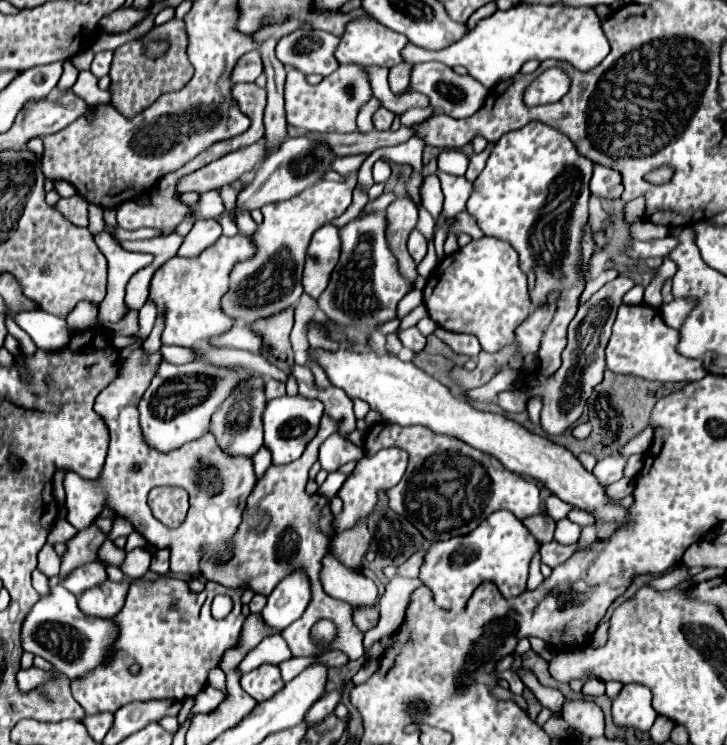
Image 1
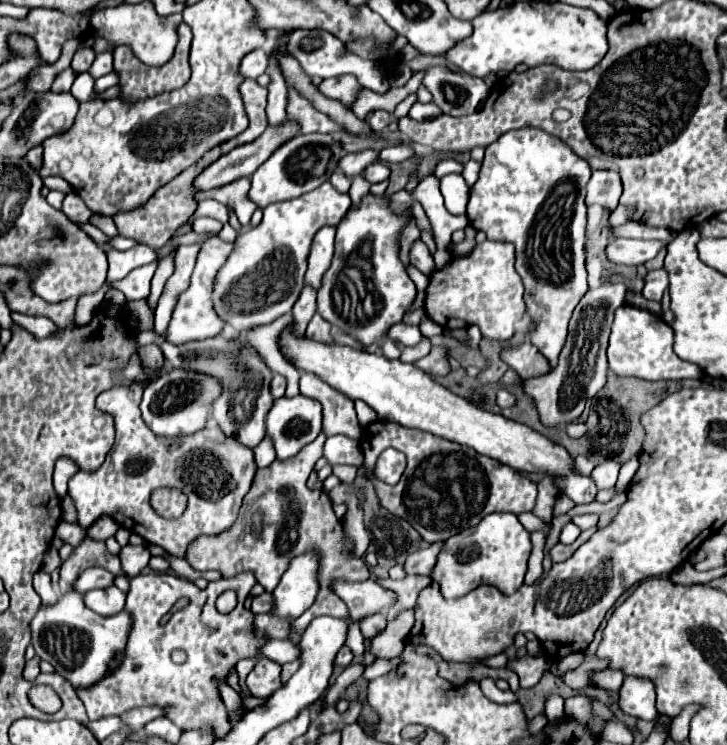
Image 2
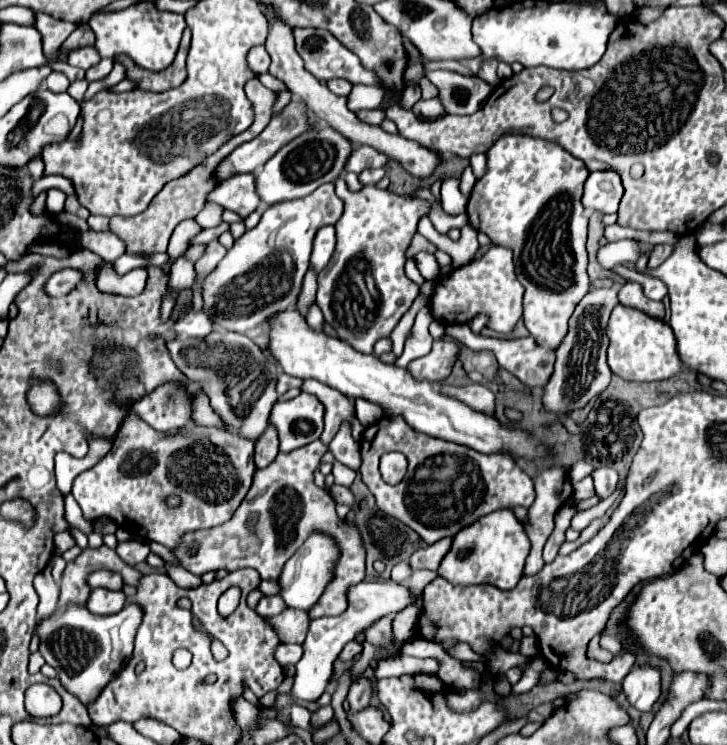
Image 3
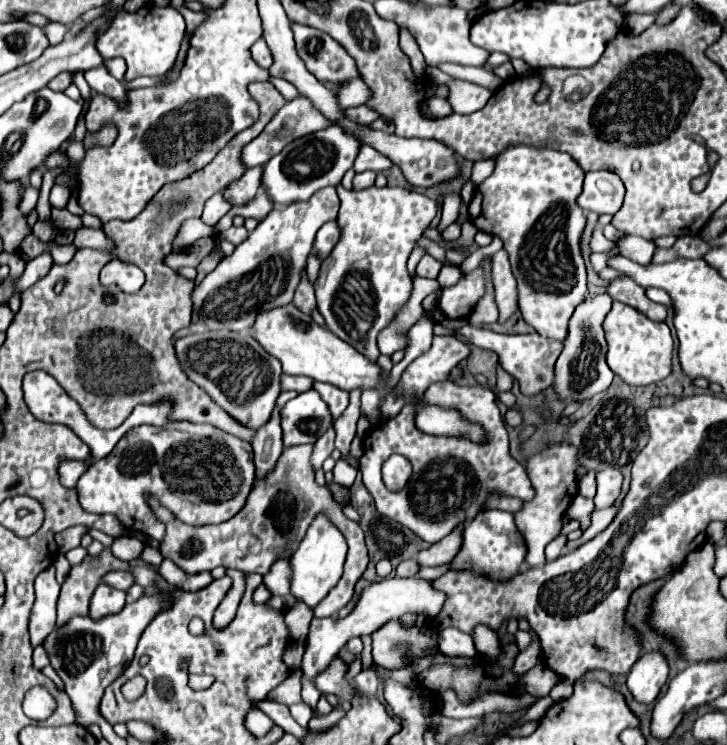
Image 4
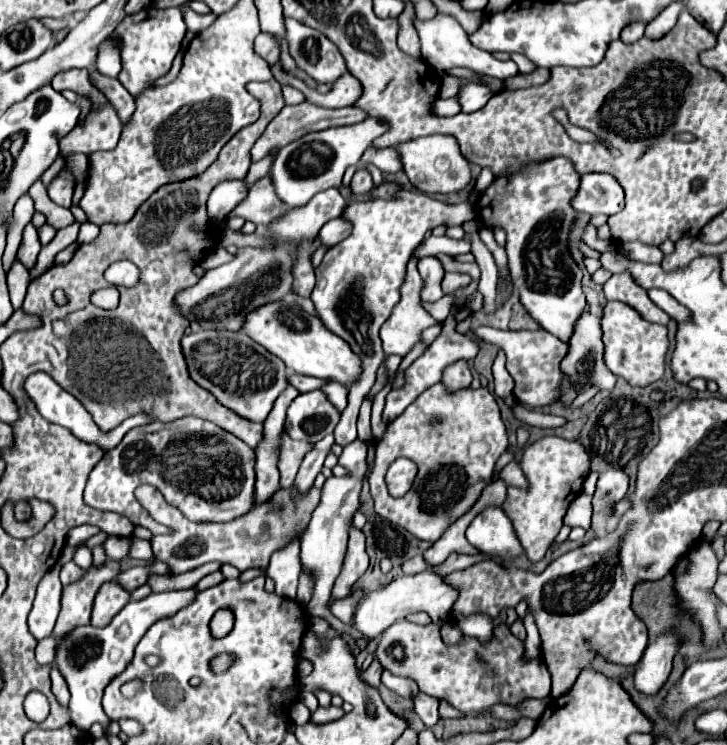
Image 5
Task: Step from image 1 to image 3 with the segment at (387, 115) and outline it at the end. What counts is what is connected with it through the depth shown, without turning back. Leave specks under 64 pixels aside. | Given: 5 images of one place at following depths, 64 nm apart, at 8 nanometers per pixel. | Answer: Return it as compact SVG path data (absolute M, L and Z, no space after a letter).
M378 108L378 110L358 110L356 116L358 116L362 122L374 124L374 126L378 126L378 124L384 120L384 112L382 112L380 108Z

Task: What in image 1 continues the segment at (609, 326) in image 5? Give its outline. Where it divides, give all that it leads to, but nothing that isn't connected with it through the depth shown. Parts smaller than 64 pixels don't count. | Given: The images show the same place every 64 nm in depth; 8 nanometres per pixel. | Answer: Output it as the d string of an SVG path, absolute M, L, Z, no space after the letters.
M638 304L618 308L616 322L612 326L612 336L606 348L606 362L608 370L616 374L634 374L646 380L658 382L694 382L706 376L700 360L686 360L676 352L678 344L678 330L666 326L658 308Z

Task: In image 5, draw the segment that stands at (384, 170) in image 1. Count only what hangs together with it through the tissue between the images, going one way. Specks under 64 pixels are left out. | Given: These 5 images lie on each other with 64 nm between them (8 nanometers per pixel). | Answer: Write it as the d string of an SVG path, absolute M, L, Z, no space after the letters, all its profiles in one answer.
M358 168L356 170L356 174L354 174L354 178L352 178L352 192L354 194L366 194L368 190L372 190L372 176L370 176L370 172L368 170L364 170L364 168Z

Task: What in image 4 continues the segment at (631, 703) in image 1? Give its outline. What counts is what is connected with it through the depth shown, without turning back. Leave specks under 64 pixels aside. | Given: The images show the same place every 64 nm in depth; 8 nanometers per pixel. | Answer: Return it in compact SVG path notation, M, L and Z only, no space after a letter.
M660 650L640 656L628 674L628 688L642 704L652 704L668 680L668 662Z

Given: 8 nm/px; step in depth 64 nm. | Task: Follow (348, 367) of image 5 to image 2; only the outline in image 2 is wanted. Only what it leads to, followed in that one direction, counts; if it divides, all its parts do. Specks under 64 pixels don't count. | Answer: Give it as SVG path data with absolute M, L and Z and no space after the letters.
M294 322L282 330L278 344L282 356L298 372L312 372L338 392L346 394L350 400L364 400L378 412L382 420L398 422L406 428L418 428L444 440L458 442L522 472L546 472L550 476L556 476L558 488L564 496L572 498L574 504L590 504L598 492L590 476L578 476L574 472L572 458L562 446L550 442L548 438L520 422L474 406L472 402L440 386L432 376L414 368L414 364L386 360L384 356L362 352L350 346L340 346L334 342L324 344L308 336L296 336Z

